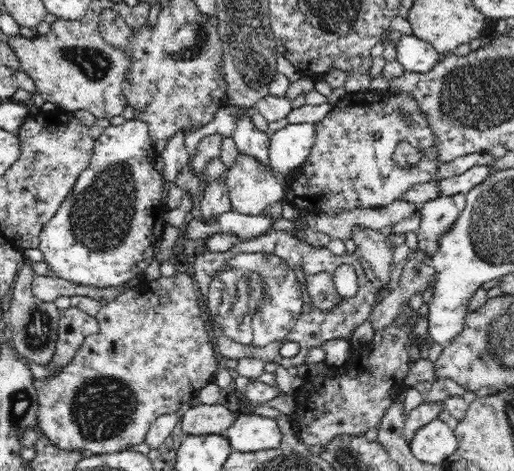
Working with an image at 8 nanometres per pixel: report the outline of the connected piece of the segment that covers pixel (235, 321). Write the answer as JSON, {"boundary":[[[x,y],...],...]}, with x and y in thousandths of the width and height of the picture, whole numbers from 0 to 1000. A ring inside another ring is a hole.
{"boundary":[[[525,490],[490,507],[477,507],[471,516],[455,520],[438,535],[401,531],[374,554],[379,571],[377,594],[389,620],[399,626],[411,675],[414,709],[426,720],[420,743],[430,764],[467,764],[496,760],[516,771],[533,771],[570,788],[593,773],[607,739],[626,739],[646,720],[681,722],[689,703],[708,690],[730,650],[732,607],[718,599],[708,571],[698,558],[700,541],[691,539],[650,541],[638,527],[619,520],[607,522],[591,507],[572,503],[556,490]],[[660,563],[685,563],[693,577],[696,618],[685,633],[665,635],[663,643],[642,658],[623,658],[599,635],[595,592],[615,577],[646,580]],[[556,726],[584,730],[584,749],[568,760],[554,762],[545,754],[545,739]]]}

